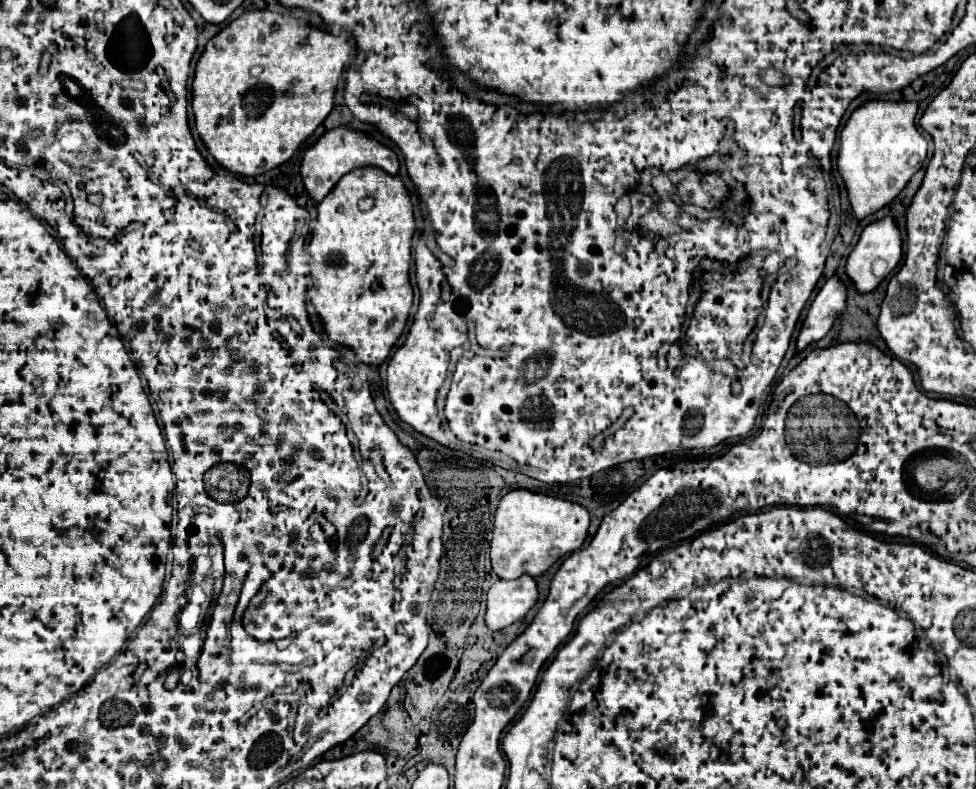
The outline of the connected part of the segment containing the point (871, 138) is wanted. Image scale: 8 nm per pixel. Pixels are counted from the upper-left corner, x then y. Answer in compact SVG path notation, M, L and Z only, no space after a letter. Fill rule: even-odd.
M870 101L870 103L864 103L860 109L856 109L850 115L848 123L844 125L840 133L840 147L838 147L838 173L844 179L844 185L848 189L848 199L858 221L890 205L898 197L898 193L908 185L912 175L918 169L922 169L922 163L928 153L928 143L916 129L916 123L914 123L916 111L918 111L916 103Z

